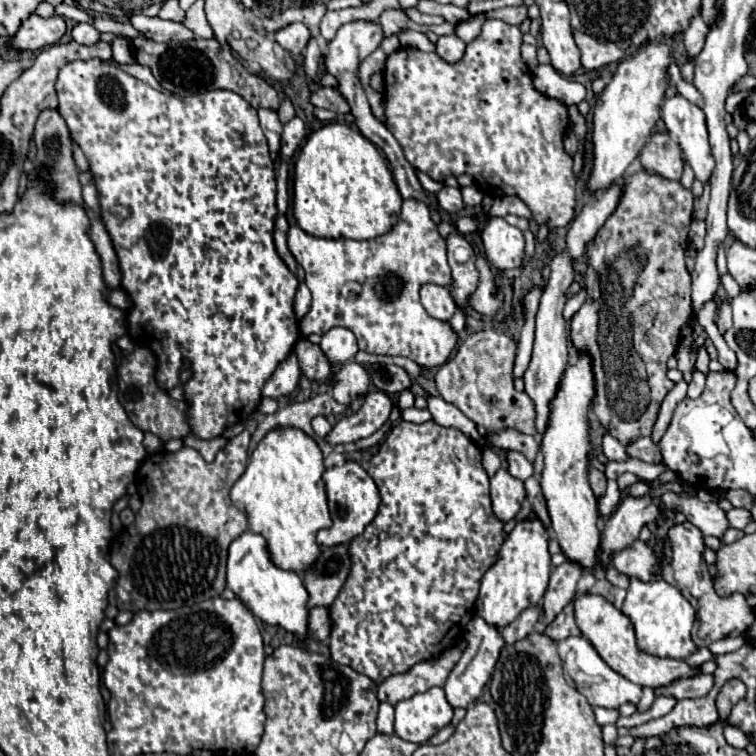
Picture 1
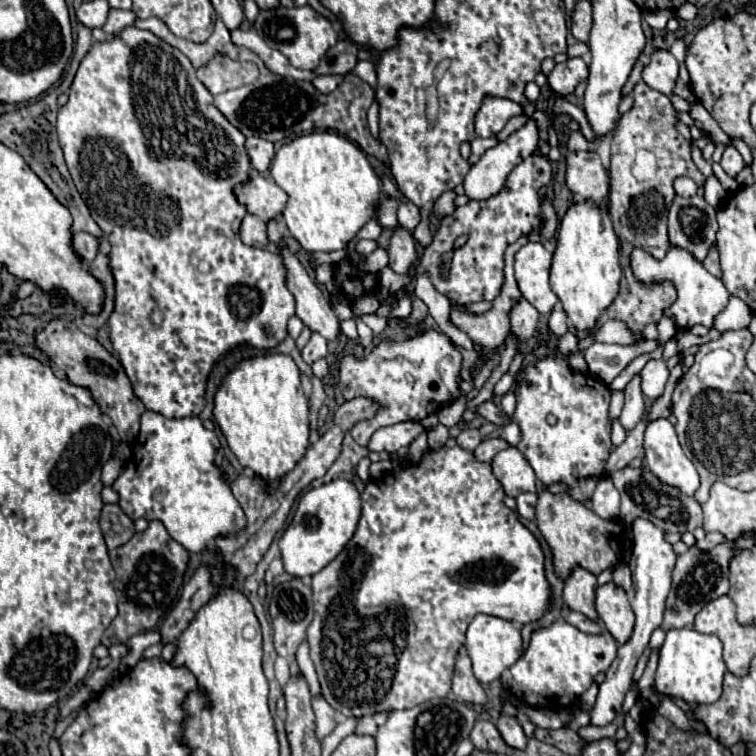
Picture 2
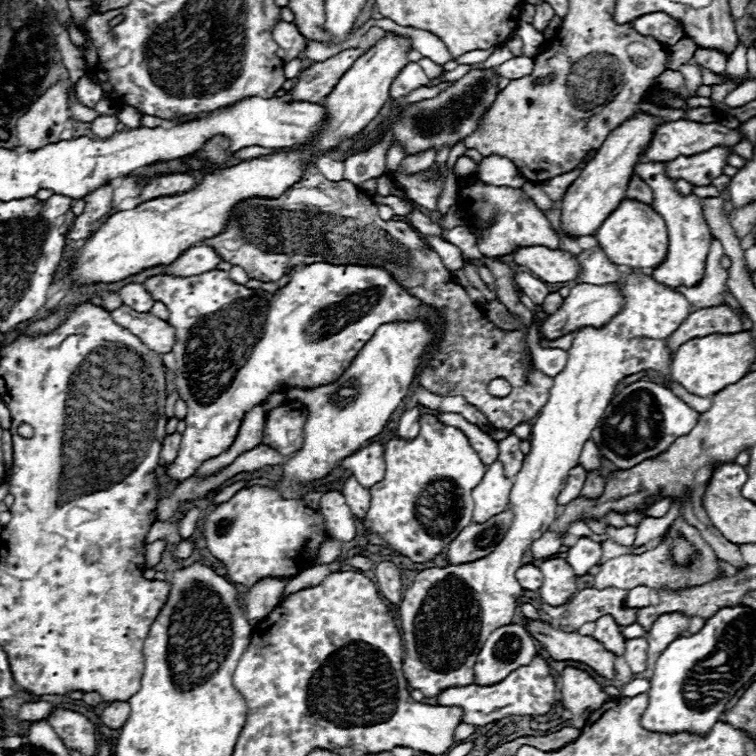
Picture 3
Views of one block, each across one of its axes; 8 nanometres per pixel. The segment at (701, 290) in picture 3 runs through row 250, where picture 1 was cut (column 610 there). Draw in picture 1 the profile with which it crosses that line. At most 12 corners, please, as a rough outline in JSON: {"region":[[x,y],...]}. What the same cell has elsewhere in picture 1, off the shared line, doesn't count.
{"region":[[594,708],[600,726],[618,720],[618,710]]}

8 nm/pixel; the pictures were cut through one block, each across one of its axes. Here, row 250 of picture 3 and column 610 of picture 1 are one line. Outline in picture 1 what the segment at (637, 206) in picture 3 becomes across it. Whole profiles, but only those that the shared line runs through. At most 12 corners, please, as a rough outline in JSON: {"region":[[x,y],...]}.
{"region":[[606,598],[574,600],[576,624],[602,660],[656,690],[700,674],[636,646],[632,622]]}

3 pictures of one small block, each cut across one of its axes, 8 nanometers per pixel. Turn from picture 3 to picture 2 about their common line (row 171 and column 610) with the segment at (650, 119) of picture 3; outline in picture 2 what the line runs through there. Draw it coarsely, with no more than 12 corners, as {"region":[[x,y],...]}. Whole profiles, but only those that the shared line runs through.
{"region":[[596,588],[596,612],[618,644],[634,630],[626,592]]}

